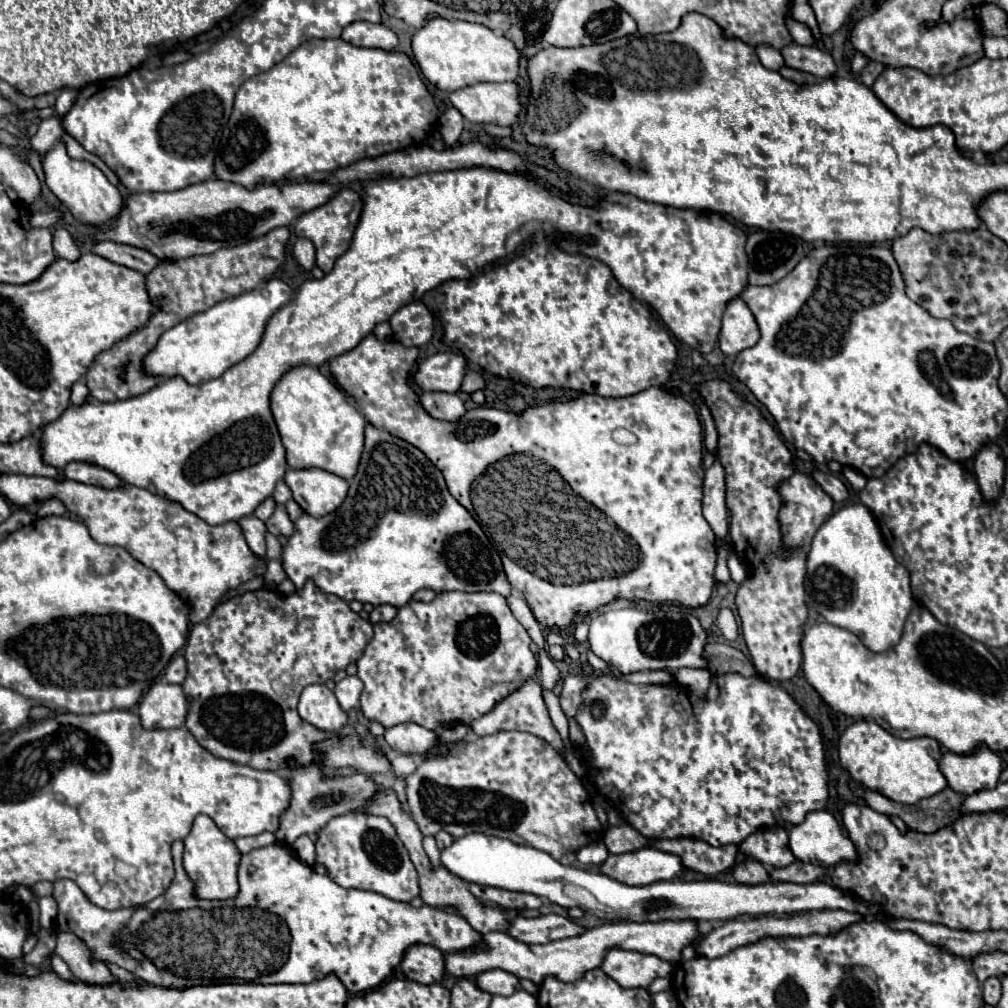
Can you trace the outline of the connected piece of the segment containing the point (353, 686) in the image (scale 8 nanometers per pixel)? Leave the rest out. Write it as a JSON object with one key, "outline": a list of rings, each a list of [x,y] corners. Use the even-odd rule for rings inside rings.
{"outline":[[[345,677],[343,681],[337,683],[335,697],[343,707],[343,711],[351,711],[359,703],[361,691],[363,691],[363,681],[359,677]]]}

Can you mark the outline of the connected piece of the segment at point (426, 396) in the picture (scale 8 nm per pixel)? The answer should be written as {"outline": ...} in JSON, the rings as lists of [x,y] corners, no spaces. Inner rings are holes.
{"outline":[[[427,391],[421,395],[421,405],[431,417],[443,421],[457,421],[465,413],[465,405],[455,393]]]}

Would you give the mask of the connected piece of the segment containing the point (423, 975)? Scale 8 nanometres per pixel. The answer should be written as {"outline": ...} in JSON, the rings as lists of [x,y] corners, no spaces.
{"outline":[[[411,945],[399,963],[407,979],[423,985],[439,983],[443,979],[443,953],[433,945]]]}

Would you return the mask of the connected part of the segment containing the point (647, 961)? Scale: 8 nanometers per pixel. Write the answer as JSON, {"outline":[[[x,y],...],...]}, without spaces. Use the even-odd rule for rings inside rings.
{"outline":[[[611,949],[601,969],[615,979],[621,987],[647,987],[657,977],[669,977],[673,967],[659,957],[647,957],[643,953],[631,953],[623,949]]]}

